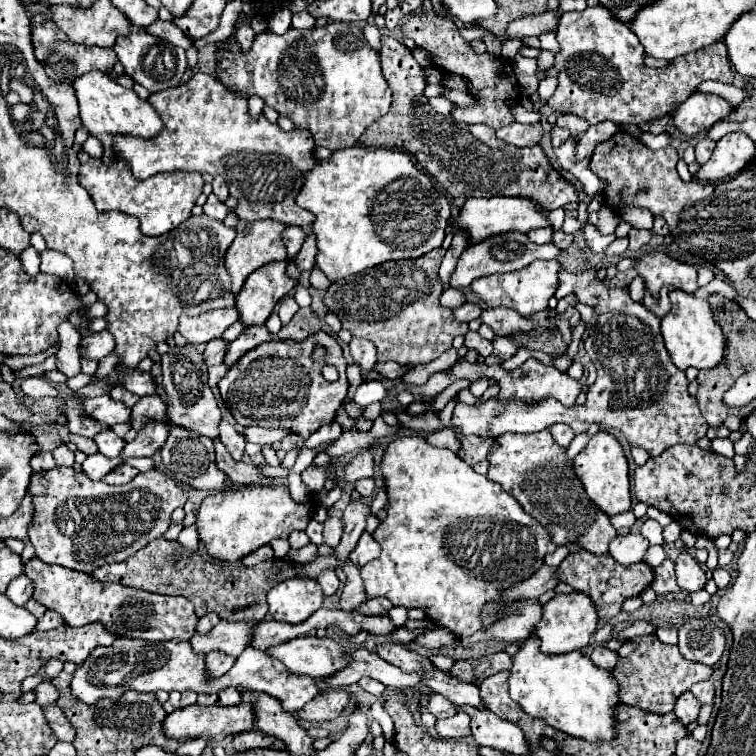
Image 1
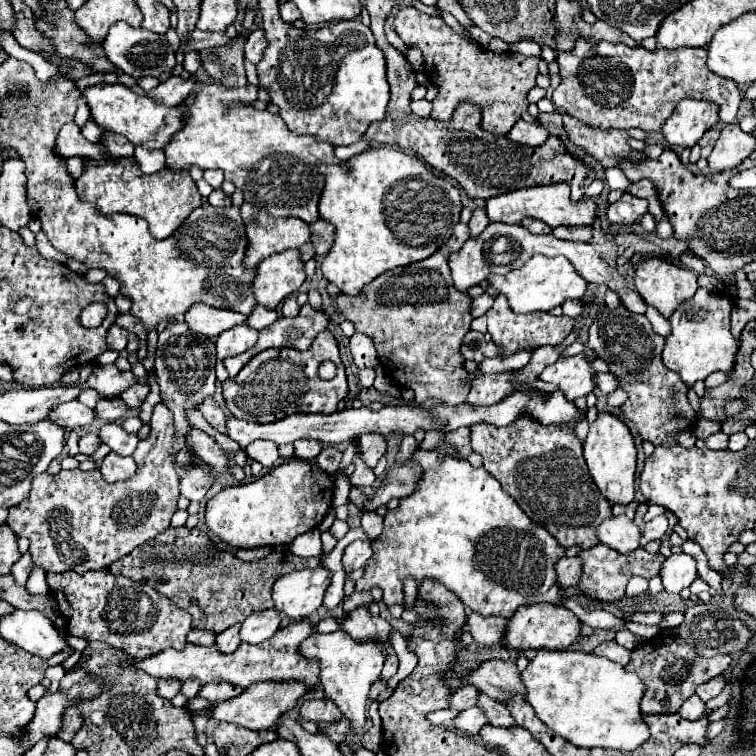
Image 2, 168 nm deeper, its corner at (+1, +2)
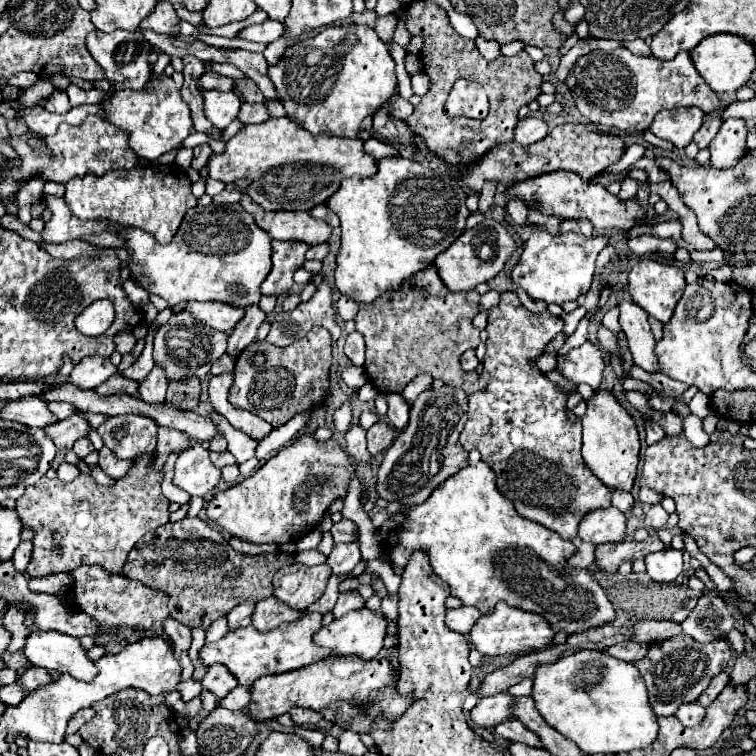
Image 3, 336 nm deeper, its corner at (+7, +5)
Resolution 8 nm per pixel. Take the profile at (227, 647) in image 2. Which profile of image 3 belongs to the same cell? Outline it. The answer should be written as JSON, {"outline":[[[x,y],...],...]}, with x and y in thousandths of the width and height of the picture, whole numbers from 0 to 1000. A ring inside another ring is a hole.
{"outline":[[[325,794],[323,799],[315,799],[312,804],[307,804],[307,807],[299,812],[304,833],[317,831],[317,828],[328,828],[328,825],[333,823],[336,802],[339,802],[339,794]]]}

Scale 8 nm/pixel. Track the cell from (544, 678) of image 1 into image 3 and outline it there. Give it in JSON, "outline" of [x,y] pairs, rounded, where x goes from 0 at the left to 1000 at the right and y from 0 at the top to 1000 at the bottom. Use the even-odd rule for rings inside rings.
{"outline":[[[767,860],[762,865],[741,870],[735,878],[714,881],[706,892],[704,923],[706,923],[709,939],[717,944],[717,950],[733,966],[738,966],[746,976],[757,979],[775,997],[833,995],[833,992],[841,992],[841,989],[854,989],[870,974],[868,944],[860,937],[854,905],[847,894],[844,884],[833,876],[804,868],[802,862]]]}

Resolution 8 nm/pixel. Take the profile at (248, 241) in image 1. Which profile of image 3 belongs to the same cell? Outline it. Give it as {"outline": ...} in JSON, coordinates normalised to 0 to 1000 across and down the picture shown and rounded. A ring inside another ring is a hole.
{"outline":[[[323,257],[317,270],[336,286],[339,296],[365,317],[399,317],[415,325],[434,320],[439,312],[439,302],[434,302],[429,291],[413,288],[410,280],[349,280],[328,257]]]}

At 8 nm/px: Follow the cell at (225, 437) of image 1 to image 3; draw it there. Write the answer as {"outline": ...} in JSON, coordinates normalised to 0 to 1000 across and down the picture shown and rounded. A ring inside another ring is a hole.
{"outline":[[[230,503],[222,508],[220,532],[238,542],[257,542],[265,526],[265,503]]]}

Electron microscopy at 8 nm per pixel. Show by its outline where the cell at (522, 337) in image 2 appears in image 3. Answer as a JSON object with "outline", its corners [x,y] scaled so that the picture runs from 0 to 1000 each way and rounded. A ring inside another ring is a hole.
{"outline":[[[680,386],[664,389],[661,402],[648,410],[643,431],[646,463],[638,479],[640,489],[635,495],[635,516],[619,526],[619,558],[608,574],[608,587],[614,595],[635,595],[638,608],[656,624],[659,648],[683,669],[690,685],[722,696],[746,714],[757,714],[765,709],[765,693],[775,677],[807,669],[810,648],[804,648],[804,643],[796,640],[770,608],[770,561],[767,553],[754,548],[749,540],[751,521],[704,484],[704,479],[717,471],[720,460],[743,439],[743,434],[743,421],[730,418],[728,413],[698,413]]]}

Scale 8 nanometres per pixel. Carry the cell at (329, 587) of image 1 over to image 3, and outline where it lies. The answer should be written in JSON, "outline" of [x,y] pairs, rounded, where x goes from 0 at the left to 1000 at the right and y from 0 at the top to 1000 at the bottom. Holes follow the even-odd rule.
{"outline":[[[437,762],[434,767],[434,775],[431,775],[431,783],[415,796],[407,802],[407,810],[423,810],[423,812],[434,812],[442,799],[444,799],[444,791],[447,791],[447,772],[450,772],[450,765],[447,762]]]}

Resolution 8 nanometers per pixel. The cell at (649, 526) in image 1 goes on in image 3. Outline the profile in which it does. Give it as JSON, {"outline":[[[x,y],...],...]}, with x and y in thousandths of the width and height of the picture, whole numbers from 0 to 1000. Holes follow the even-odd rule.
{"outline":[[[865,667],[857,672],[857,677],[852,683],[852,696],[870,701],[870,698],[881,696],[881,688],[884,688],[884,677],[876,672],[876,667]]]}

